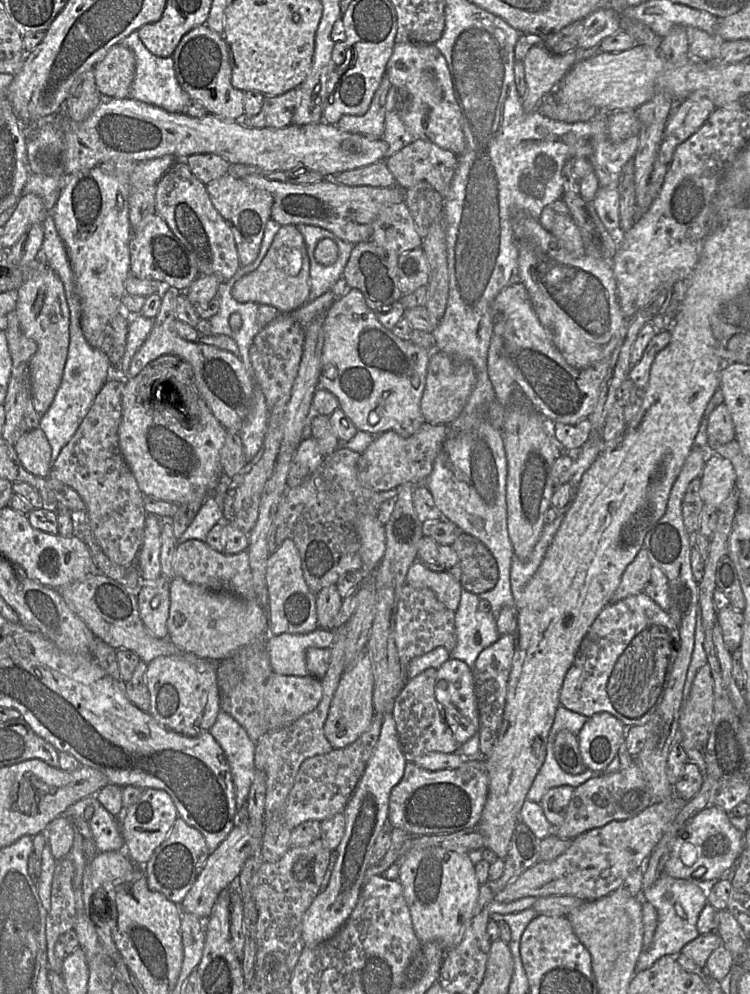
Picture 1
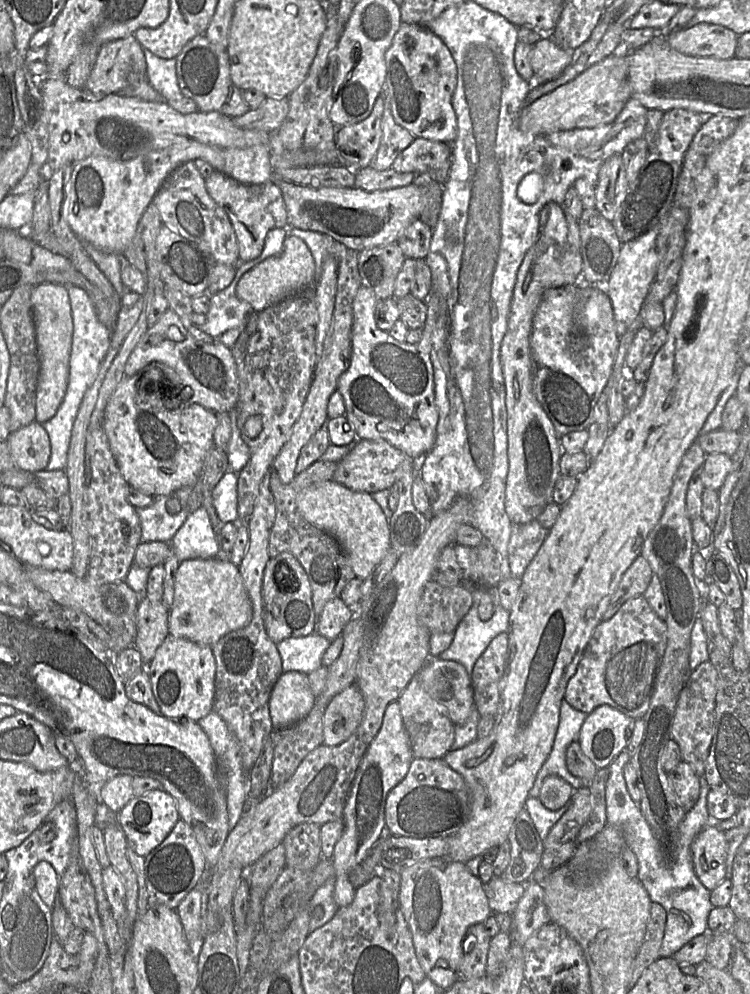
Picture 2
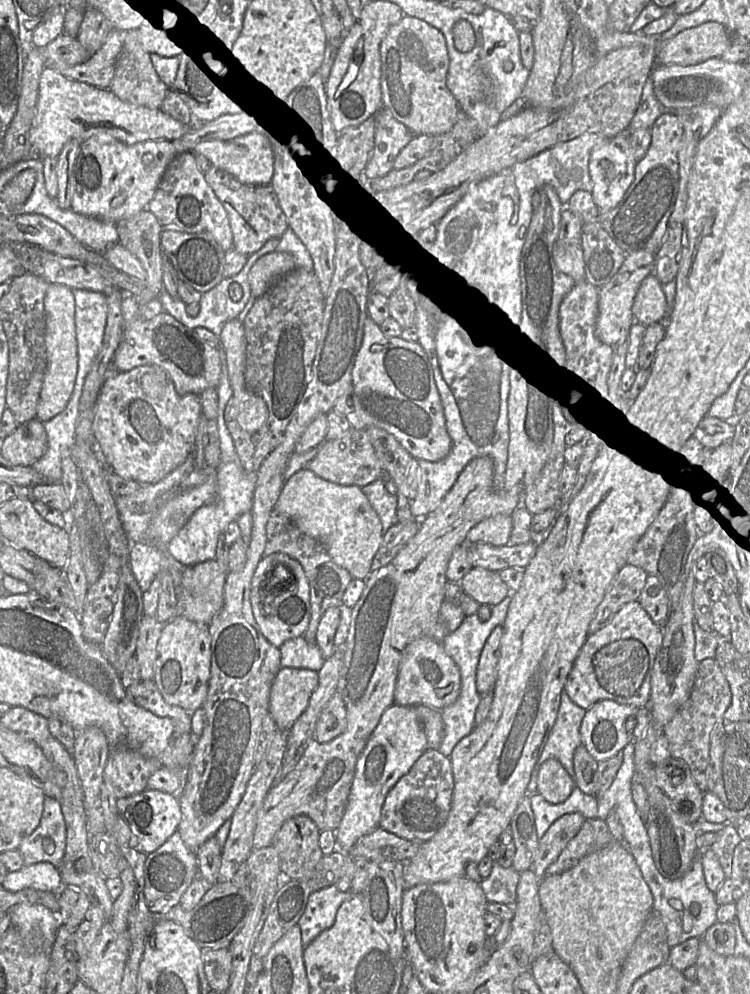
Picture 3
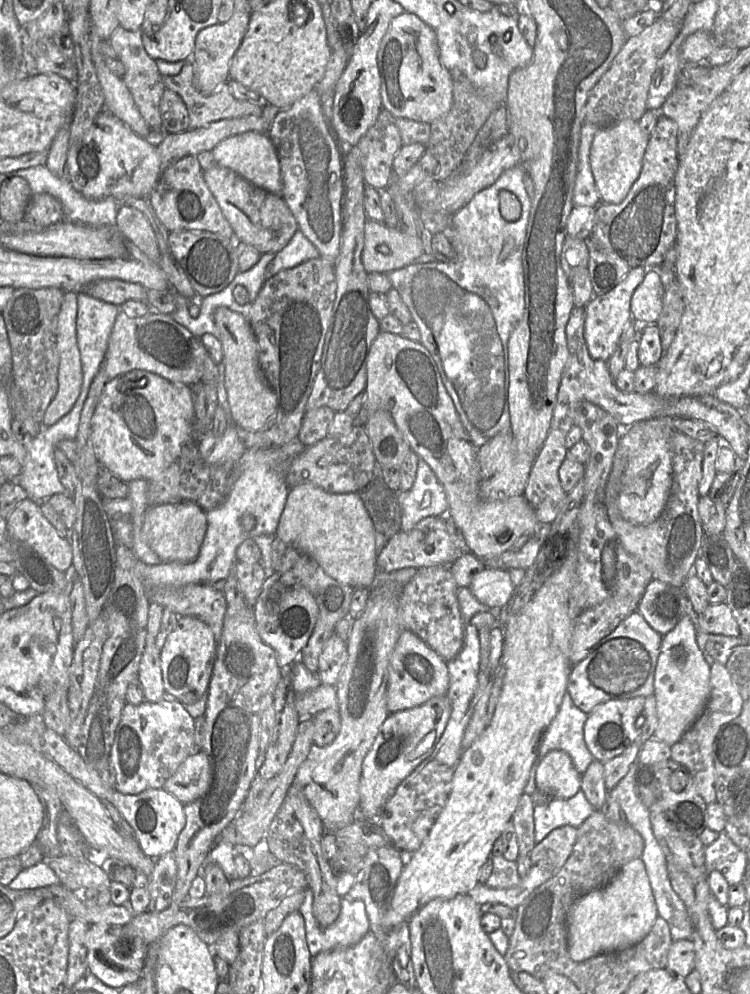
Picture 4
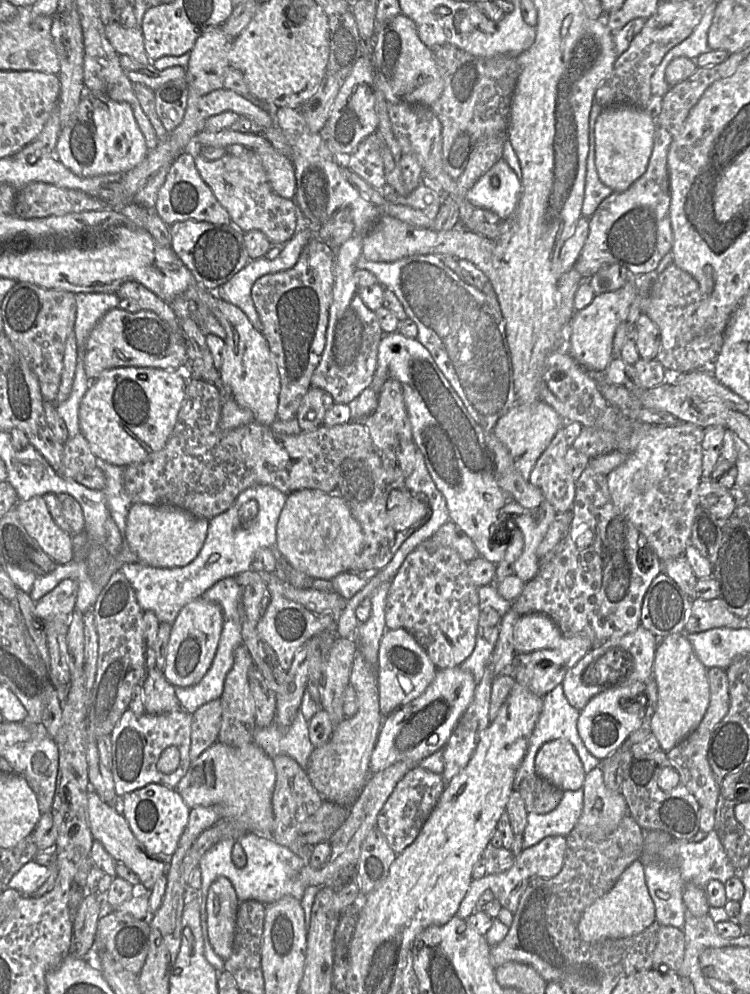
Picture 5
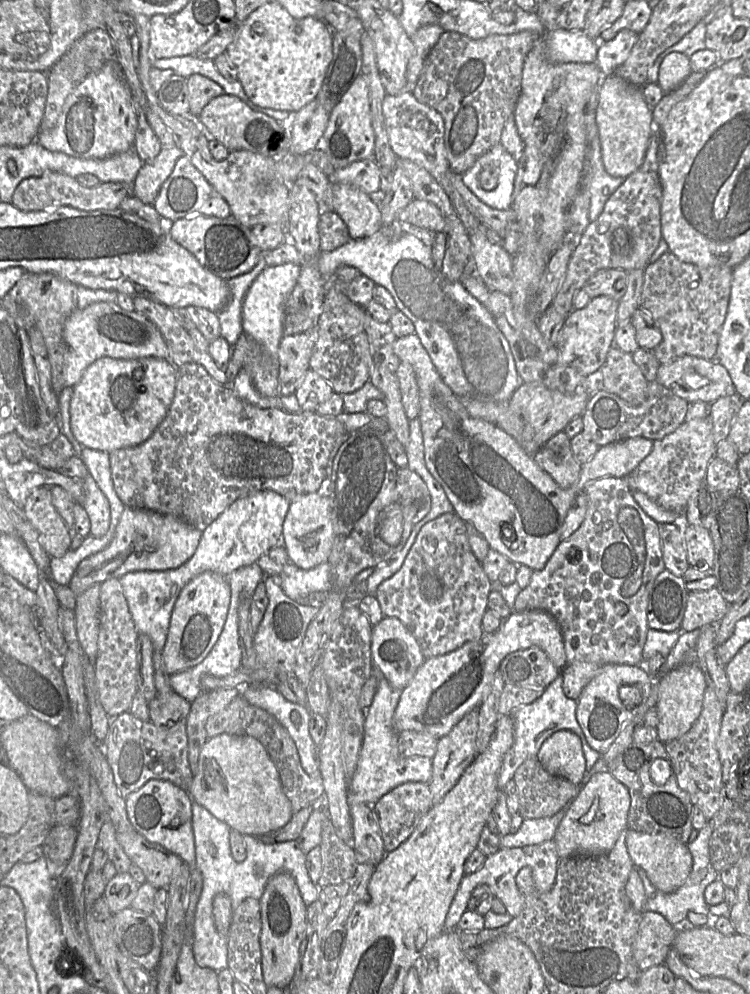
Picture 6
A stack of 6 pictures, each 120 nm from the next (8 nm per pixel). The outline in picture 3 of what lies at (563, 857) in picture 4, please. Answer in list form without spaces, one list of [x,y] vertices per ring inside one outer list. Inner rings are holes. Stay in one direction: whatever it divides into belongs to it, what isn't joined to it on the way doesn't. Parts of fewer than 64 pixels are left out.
[[[573,812],[555,820],[539,839],[539,847],[534,860],[533,869],[541,878],[548,867],[557,859],[567,843],[579,832],[585,817]]]

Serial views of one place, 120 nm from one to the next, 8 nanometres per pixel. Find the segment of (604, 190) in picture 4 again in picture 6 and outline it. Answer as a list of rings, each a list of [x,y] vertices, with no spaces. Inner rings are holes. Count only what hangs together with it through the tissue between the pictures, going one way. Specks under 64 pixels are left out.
[[[618,76],[602,78],[596,110],[598,136],[606,172],[626,179],[642,164],[649,142],[655,134],[653,112],[647,105],[643,87],[637,87]]]

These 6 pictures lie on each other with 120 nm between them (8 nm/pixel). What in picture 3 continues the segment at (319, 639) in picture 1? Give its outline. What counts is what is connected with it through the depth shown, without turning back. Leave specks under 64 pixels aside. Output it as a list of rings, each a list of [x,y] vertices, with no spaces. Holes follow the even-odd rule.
[[[304,637],[291,639],[279,648],[281,668],[296,668],[318,672],[325,663],[316,643],[307,642]]]

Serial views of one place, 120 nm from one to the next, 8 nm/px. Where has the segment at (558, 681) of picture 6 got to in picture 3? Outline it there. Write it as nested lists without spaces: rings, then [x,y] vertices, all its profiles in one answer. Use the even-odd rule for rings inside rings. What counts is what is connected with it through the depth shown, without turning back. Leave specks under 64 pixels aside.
[[[563,691],[556,721],[533,768],[526,794],[537,792],[537,775],[542,763],[550,758],[558,760],[574,779],[573,754],[582,745],[580,726],[586,710],[574,704]]]

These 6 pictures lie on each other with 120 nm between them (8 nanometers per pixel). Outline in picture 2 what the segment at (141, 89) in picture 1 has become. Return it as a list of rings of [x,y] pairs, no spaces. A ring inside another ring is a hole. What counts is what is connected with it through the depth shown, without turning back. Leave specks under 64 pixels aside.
[[[143,48],[146,60],[146,76],[152,87],[158,91],[164,101],[180,100],[182,94],[176,74],[176,60],[164,59]]]

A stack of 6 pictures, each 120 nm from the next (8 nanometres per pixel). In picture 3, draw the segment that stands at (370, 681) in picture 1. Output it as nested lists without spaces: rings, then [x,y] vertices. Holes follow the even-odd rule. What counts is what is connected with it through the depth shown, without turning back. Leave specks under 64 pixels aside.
[[[335,693],[320,713],[314,740],[320,744],[328,743],[342,734],[346,727],[346,709],[342,698]]]

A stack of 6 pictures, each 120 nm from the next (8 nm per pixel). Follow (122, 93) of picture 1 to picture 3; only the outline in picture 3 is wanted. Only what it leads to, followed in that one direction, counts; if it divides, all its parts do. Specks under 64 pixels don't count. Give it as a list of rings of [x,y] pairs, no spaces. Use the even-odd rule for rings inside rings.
[[[112,29],[100,49],[86,62],[55,69],[69,79],[108,89],[114,77],[116,61],[126,35],[127,31]]]

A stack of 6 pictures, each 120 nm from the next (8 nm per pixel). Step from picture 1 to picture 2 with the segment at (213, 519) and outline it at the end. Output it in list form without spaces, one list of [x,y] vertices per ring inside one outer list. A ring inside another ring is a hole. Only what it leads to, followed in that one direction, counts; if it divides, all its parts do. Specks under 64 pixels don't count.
[[[204,507],[188,514],[170,545],[179,562],[218,555],[219,545],[209,514]]]

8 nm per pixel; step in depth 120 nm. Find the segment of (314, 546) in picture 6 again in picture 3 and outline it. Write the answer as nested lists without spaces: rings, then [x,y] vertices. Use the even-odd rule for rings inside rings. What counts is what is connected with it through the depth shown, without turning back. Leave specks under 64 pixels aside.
[[[305,468],[285,481],[276,504],[276,511],[287,516],[305,535],[315,539],[331,559],[347,570],[353,579],[366,580],[370,575],[372,560],[383,540],[382,524],[367,497],[358,486],[343,486],[324,480]]]

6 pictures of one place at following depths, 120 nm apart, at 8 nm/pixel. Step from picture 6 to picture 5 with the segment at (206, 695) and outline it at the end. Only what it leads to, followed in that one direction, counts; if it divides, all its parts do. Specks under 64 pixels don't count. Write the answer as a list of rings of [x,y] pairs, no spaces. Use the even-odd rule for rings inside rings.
[[[220,698],[202,705],[192,714],[191,762],[217,741],[221,716]]]

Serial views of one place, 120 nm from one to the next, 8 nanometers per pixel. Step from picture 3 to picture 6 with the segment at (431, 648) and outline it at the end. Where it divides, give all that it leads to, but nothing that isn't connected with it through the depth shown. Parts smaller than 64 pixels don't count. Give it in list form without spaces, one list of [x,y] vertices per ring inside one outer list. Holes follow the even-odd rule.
[[[384,617],[371,632],[372,662],[394,688],[403,690],[425,661],[420,646],[411,632],[395,617]]]

